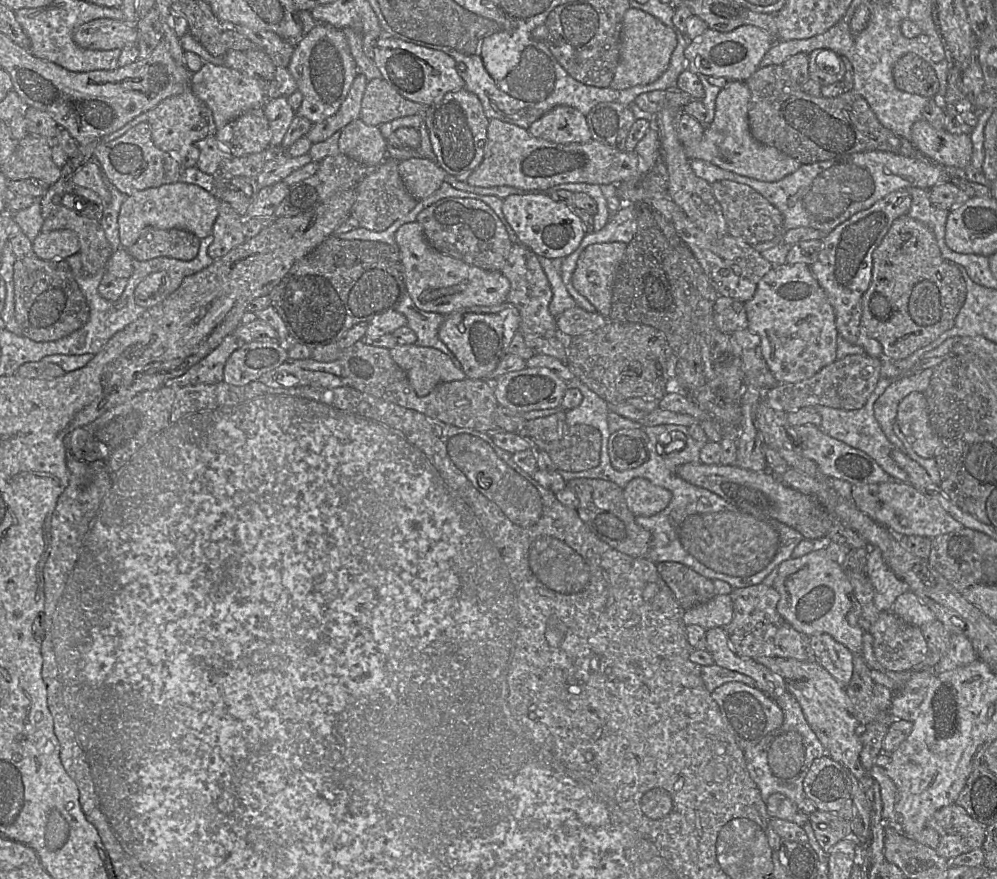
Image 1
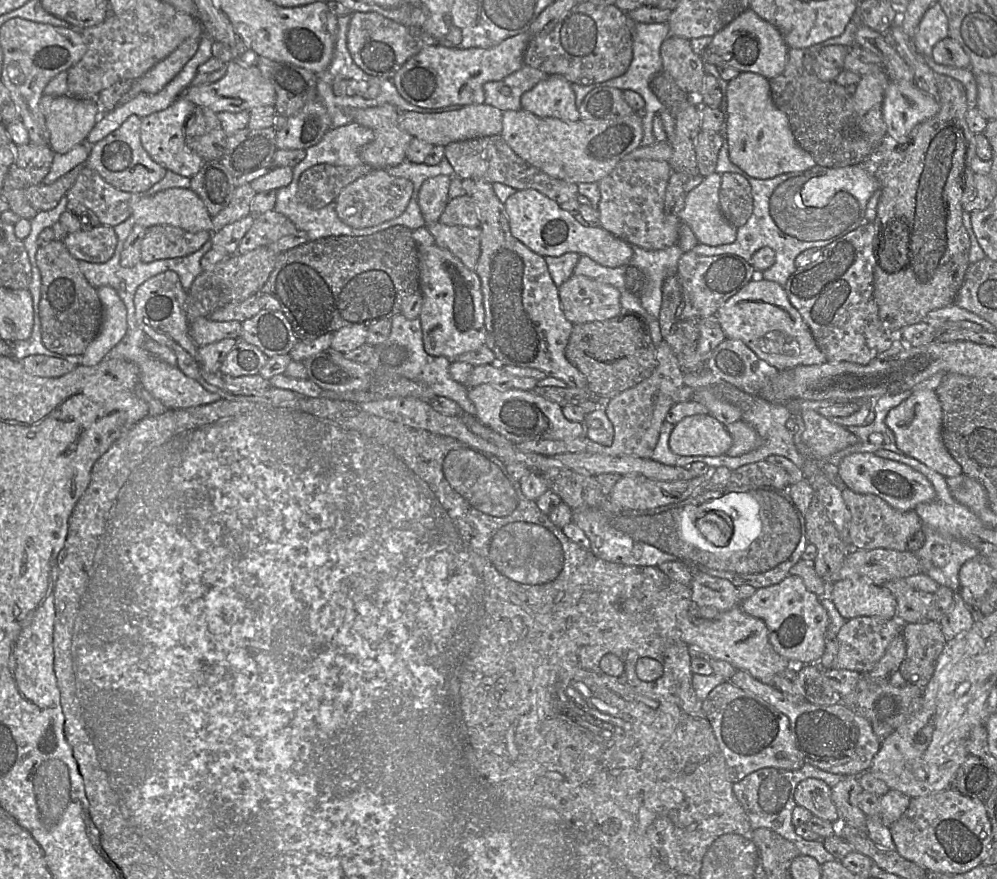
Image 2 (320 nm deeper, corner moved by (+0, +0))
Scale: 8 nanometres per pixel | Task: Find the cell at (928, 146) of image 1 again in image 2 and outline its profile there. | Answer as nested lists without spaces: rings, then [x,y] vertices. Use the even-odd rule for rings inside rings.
[[[890,81],[882,104],[887,134],[894,140],[905,140],[916,125],[935,116],[939,109],[938,102],[915,83]]]

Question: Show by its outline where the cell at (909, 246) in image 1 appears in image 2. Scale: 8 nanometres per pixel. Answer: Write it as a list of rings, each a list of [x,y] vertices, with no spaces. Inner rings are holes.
[[[934,72],[935,82],[938,89],[938,104],[940,109],[932,118],[916,125],[905,140],[894,140],[888,134],[882,143],[870,154],[868,159],[862,164],[868,167],[874,167],[874,175],[877,178],[881,196],[877,206],[876,218],[873,221],[876,229],[874,240],[874,301],[878,306],[879,318],[883,325],[898,335],[898,332],[907,326],[919,323],[924,320],[927,314],[933,310],[940,309],[953,304],[958,290],[960,289],[965,272],[969,266],[970,239],[962,222],[962,213],[964,204],[972,199],[975,194],[974,172],[971,169],[971,161],[976,156],[976,141],[968,127],[966,114],[968,111],[966,90],[961,82]]]

